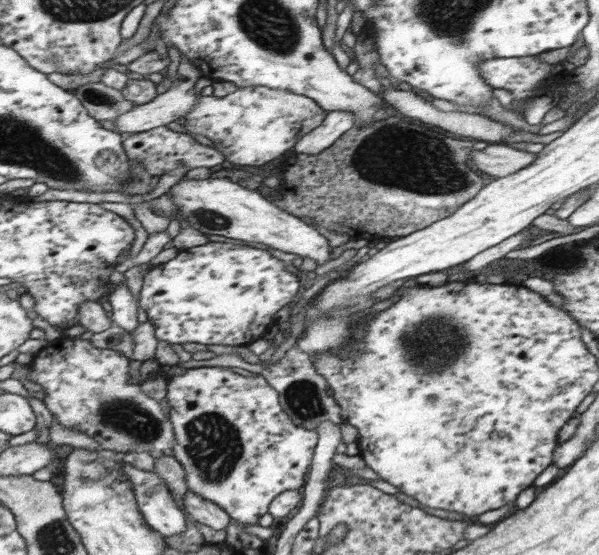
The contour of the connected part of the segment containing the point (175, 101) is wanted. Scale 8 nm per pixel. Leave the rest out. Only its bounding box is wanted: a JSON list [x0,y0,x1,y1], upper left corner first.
[113,57,203,135]

